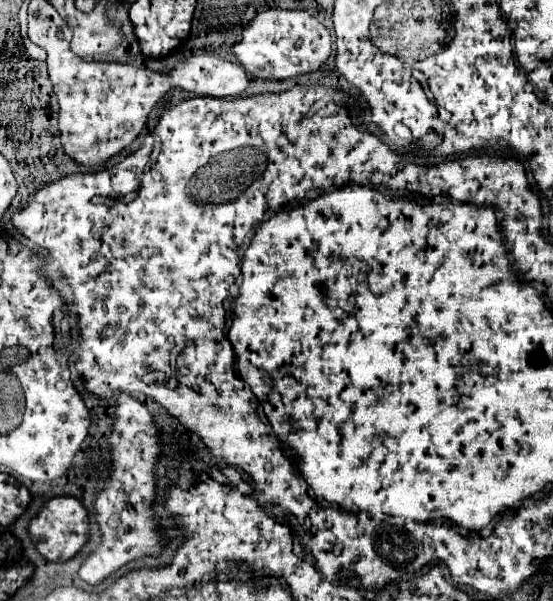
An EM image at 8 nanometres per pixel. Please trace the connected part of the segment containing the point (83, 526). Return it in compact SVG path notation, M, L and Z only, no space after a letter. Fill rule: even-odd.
M56 497L48 501L44 509L38 513L38 517L32 519L30 523L30 537L36 543L36 549L48 561L68 561L74 555L78 555L82 547L88 543L88 531L90 531L88 511L74 497Z

